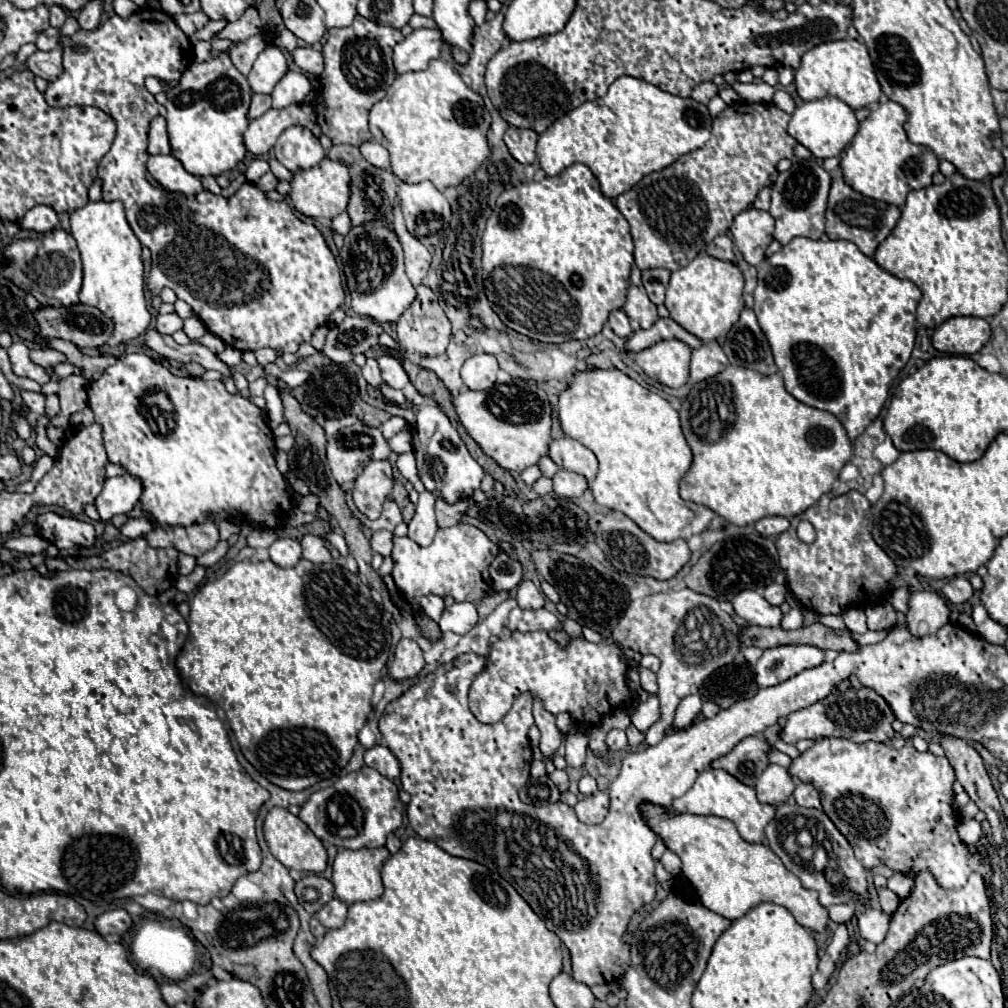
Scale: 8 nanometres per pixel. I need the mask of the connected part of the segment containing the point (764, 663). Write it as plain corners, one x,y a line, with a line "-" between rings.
781,645
765,649
757,661
757,685
779,685
805,669
821,665
823,659
823,651
811,645

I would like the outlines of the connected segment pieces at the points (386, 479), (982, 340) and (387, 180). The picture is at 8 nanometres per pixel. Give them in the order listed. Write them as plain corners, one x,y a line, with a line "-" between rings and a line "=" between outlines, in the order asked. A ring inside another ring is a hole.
369,461
353,483
353,501
363,515
377,519
391,489
393,465
389,461
=
951,317
935,329
931,343
941,353
973,355
989,341
989,323
981,317
=
333,145
327,151
327,157
333,161
341,161
347,165
349,175
351,175
351,197
347,205
347,213
351,217
351,225
363,225
365,221
377,221
381,217
389,225
393,225
393,207
397,203
397,177
389,169
379,169
373,167
363,159
357,147
353,145

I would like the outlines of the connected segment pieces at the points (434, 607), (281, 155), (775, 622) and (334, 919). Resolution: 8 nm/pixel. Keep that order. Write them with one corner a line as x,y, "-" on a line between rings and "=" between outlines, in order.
425,595
419,599
419,605
423,607
423,611
433,619
439,621
441,613
443,613
443,599
437,595
=
299,125
285,129
273,149
275,149
277,161
283,163
289,171
309,169
325,157
321,143
311,133
311,129
305,129
=
745,589
737,593
731,601
735,613
749,621
751,625
761,625
761,627
779,627
779,621
783,617
779,607
769,605
757,591
=
333,897
329,903
325,903
319,913
317,913
317,919
321,921
321,925
325,925
327,929
335,929
335,927
341,927
345,923
345,917
347,917
347,903
343,903
341,899

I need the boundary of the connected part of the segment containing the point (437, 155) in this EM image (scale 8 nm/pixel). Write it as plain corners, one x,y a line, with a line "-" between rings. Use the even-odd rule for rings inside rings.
443,59
431,61
425,71
399,75
389,87
389,93
369,111
369,129
373,139
389,151
393,173
405,183
421,183
427,179
439,191
451,185
459,185
489,157
491,149
485,137
489,125
491,117
483,105
483,99
469,85
465,85
453,65

